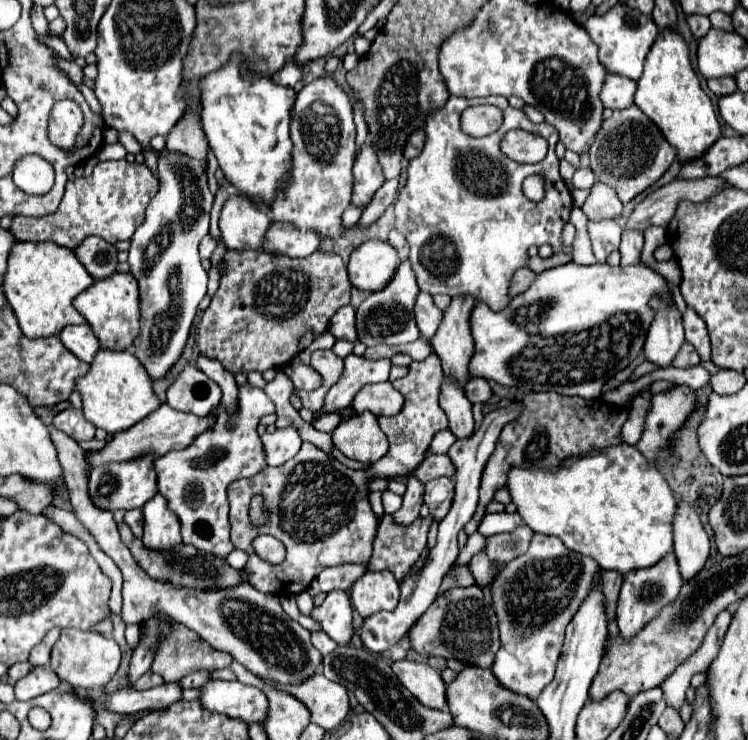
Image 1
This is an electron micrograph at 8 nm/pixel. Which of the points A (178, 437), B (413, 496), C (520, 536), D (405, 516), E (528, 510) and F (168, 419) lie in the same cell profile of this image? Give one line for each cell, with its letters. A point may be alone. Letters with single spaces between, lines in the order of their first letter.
A F
B D
C
E

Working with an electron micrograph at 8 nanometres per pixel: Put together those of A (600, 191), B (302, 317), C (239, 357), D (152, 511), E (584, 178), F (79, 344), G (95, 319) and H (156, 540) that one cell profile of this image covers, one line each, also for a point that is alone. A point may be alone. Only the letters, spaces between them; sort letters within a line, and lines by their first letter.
A
B C
D H
E
F
G

